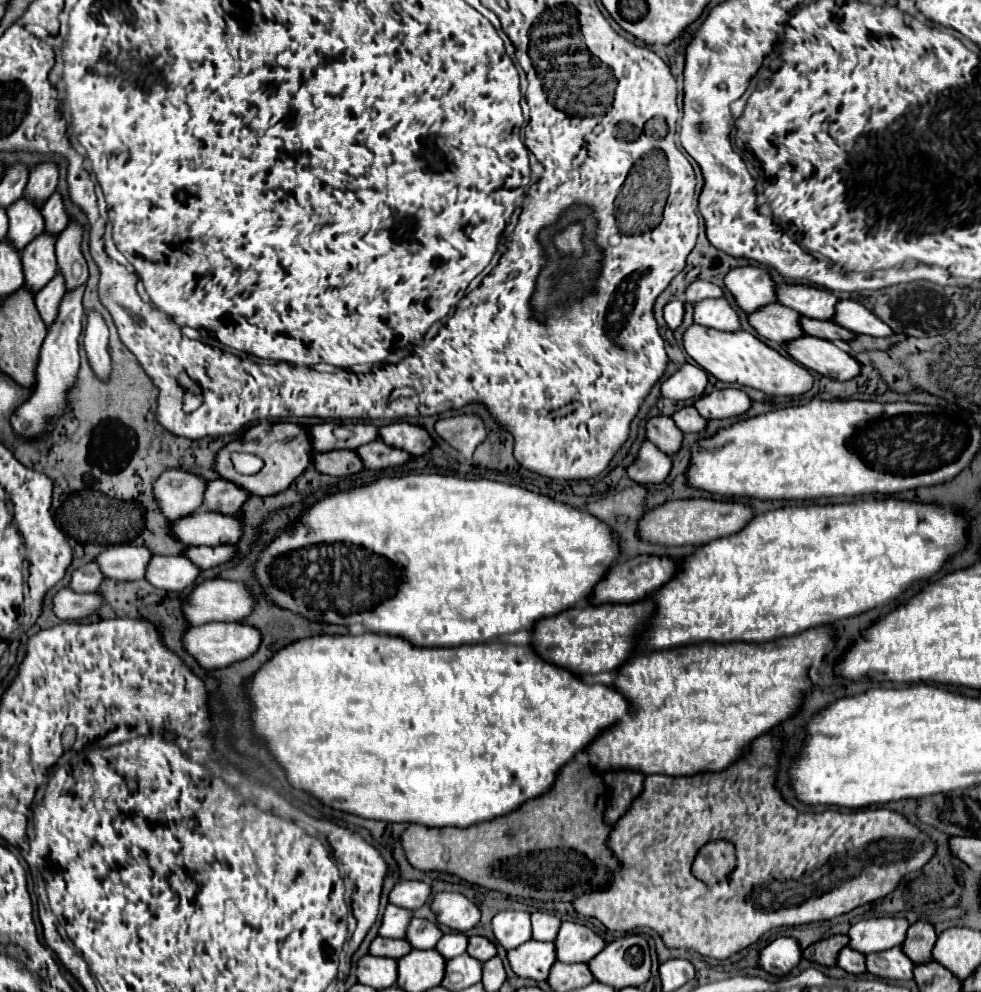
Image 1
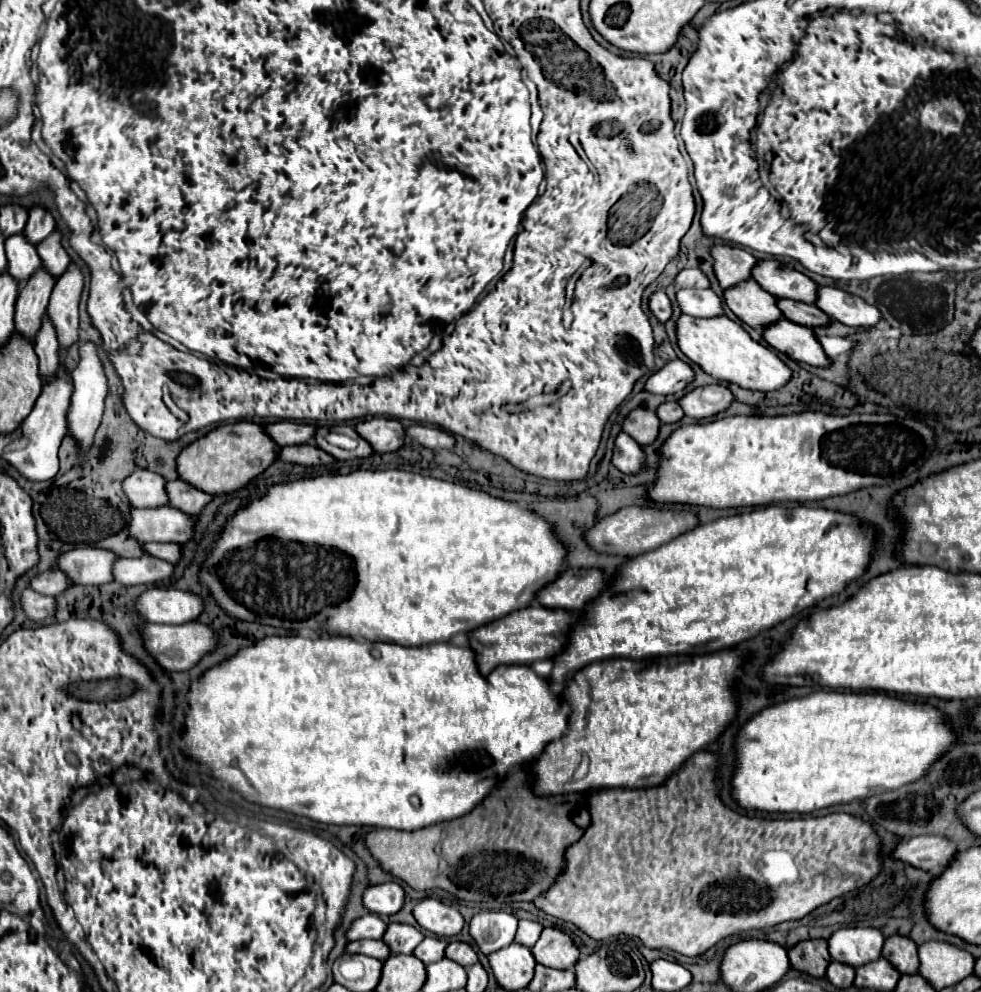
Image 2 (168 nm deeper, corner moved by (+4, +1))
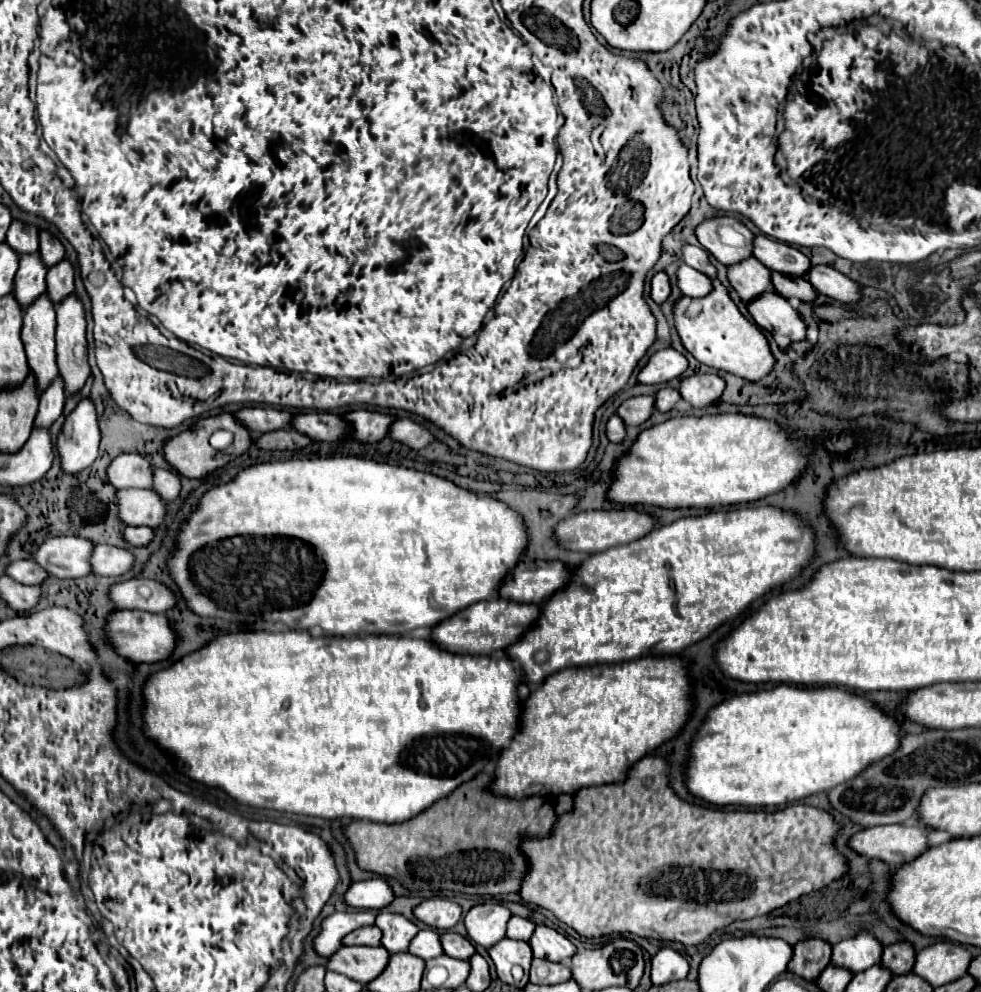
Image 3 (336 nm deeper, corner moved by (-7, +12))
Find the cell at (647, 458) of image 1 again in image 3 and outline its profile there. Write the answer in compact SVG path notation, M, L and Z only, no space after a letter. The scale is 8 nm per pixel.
M612 414L606 422L606 436L608 436L610 442L622 442L624 436L626 436L626 428L616 414Z

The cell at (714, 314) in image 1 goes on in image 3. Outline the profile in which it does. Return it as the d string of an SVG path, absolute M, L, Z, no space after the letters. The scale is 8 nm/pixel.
M680 264L678 272L676 272L676 284L678 284L680 292L684 296L690 296L690 298L702 298L712 288L710 278L704 276L702 272L696 272L688 264Z

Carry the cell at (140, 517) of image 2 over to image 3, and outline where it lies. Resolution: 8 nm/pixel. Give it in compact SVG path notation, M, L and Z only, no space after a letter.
M120 488L118 498L118 518L126 526L150 526L156 528L164 520L166 506L156 496L154 490L140 488Z

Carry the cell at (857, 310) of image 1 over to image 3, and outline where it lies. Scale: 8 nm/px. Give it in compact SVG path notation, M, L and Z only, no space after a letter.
M810 266L810 270L806 272L806 280L814 286L816 292L826 294L838 302L848 304L860 300L858 284L830 266Z

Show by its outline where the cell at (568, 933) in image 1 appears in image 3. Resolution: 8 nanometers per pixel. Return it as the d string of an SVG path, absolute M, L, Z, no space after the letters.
M536 926L528 944L532 948L534 958L544 958L550 962L568 960L570 956L576 954L576 946L548 926Z

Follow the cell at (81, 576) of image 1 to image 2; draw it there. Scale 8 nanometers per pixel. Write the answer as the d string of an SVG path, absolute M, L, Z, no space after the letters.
M47 571L47 573L39 573L33 581L31 587L43 595L61 595L63 591L67 591L69 587L73 587L71 579L63 573L63 571Z

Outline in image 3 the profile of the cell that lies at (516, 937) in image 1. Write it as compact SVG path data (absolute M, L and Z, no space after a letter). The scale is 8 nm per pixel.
M480 904L472 906L462 922L472 942L490 948L506 936L506 920L510 920L510 916L510 910L502 904Z

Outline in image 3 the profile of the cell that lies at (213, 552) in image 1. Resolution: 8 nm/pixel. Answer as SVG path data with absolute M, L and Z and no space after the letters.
M126 526L126 528L122 528L122 538L132 546L146 546L152 540L152 536L154 536L154 532L146 526L138 526L138 528Z

